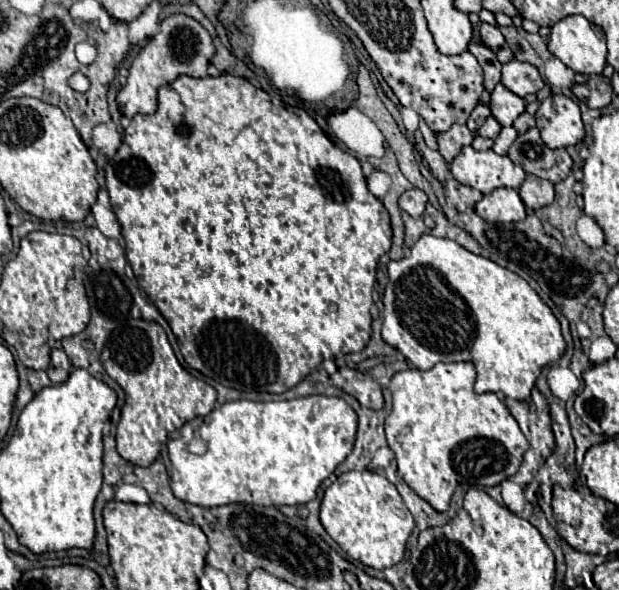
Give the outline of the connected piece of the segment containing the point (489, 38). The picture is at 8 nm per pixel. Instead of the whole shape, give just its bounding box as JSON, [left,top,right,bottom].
[481,24,505,50]

